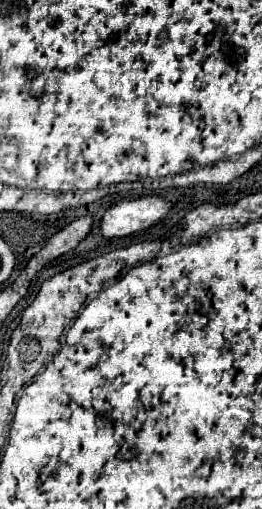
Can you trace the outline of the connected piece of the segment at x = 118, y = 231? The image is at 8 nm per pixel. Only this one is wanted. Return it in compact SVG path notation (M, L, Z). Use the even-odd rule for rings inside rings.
M159 197L127 199L105 211L99 229L103 237L125 237L161 221L167 211L169 203Z

